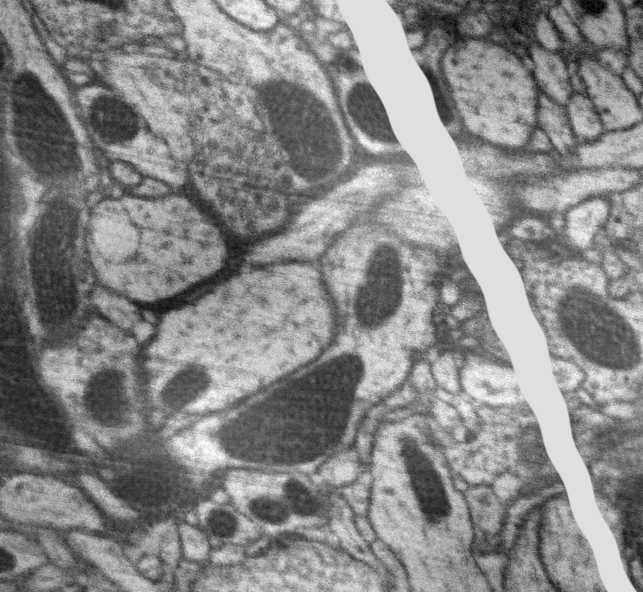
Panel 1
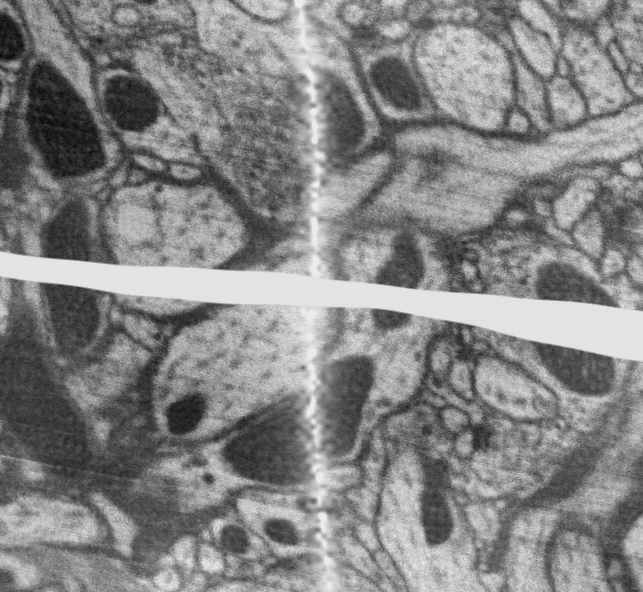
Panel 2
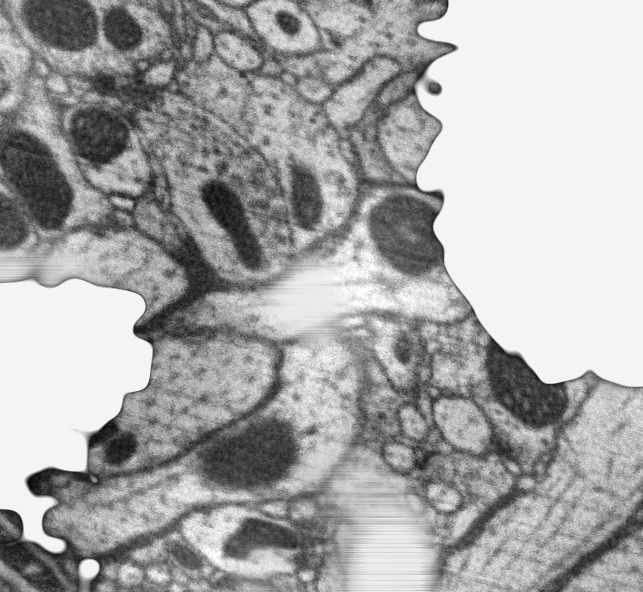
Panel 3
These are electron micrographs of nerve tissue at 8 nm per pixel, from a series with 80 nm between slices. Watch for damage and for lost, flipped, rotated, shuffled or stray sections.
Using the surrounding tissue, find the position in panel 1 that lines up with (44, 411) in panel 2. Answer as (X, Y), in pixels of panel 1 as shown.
(24, 397)

